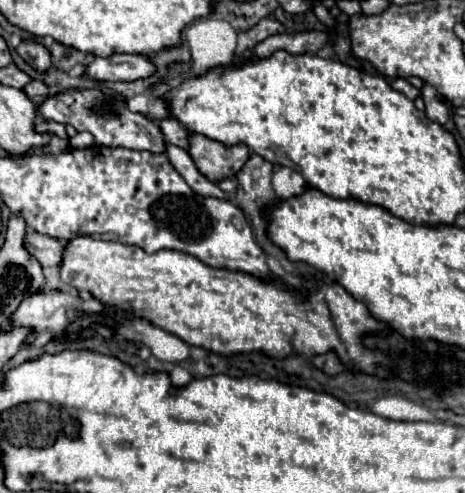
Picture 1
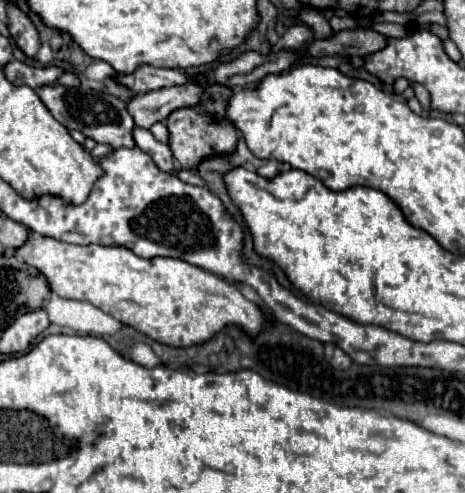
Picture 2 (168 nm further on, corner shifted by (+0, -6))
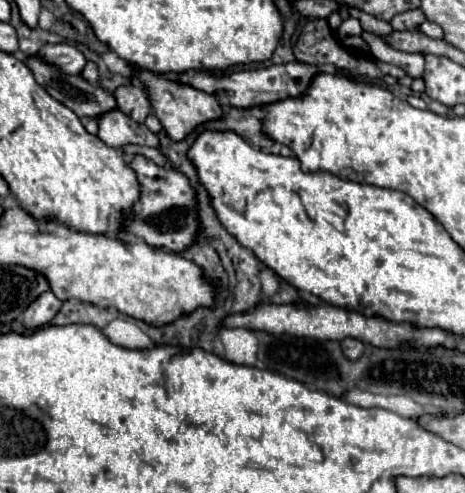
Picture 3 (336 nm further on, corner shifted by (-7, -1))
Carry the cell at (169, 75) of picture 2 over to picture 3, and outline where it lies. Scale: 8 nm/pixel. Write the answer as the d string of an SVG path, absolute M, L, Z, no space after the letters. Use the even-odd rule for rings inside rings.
M293 62L293 64L281 64L281 66L269 66L269 68L257 68L257 70L239 70L227 76L213 76L213 74L205 74L205 72L195 72L195 76L189 74L177 74L177 82L181 84L189 84L197 90L203 90L207 94L217 94L229 100L231 106L235 108L251 108L251 106L265 106L289 96L299 96L305 92L305 88L309 86L311 78L317 74L317 66L311 64L301 64L301 62Z

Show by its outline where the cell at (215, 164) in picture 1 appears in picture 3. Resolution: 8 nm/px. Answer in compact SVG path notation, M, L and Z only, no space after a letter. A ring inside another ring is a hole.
M139 70L139 78L143 80L143 84L149 90L153 114L161 120L167 136L171 140L175 140L175 142L181 142L187 134L191 134L203 122L223 118L223 108L217 102L217 98L211 96L211 94L205 94L205 92L201 92L197 88L191 88L191 86L183 86L183 84L179 84L175 80L169 80L169 78L159 76L159 74L151 74L147 70Z

